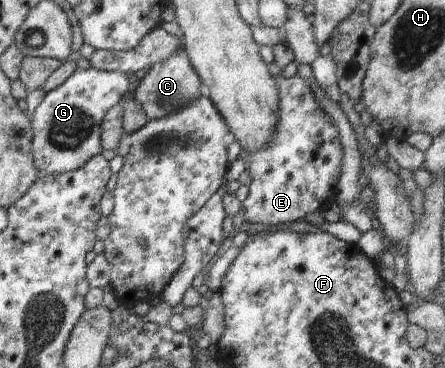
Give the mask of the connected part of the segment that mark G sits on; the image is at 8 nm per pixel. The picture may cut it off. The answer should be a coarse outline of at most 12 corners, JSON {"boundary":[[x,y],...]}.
{"boundary":[[78,69],[31,122],[35,164],[78,170],[104,148],[102,123],[128,74]]}

